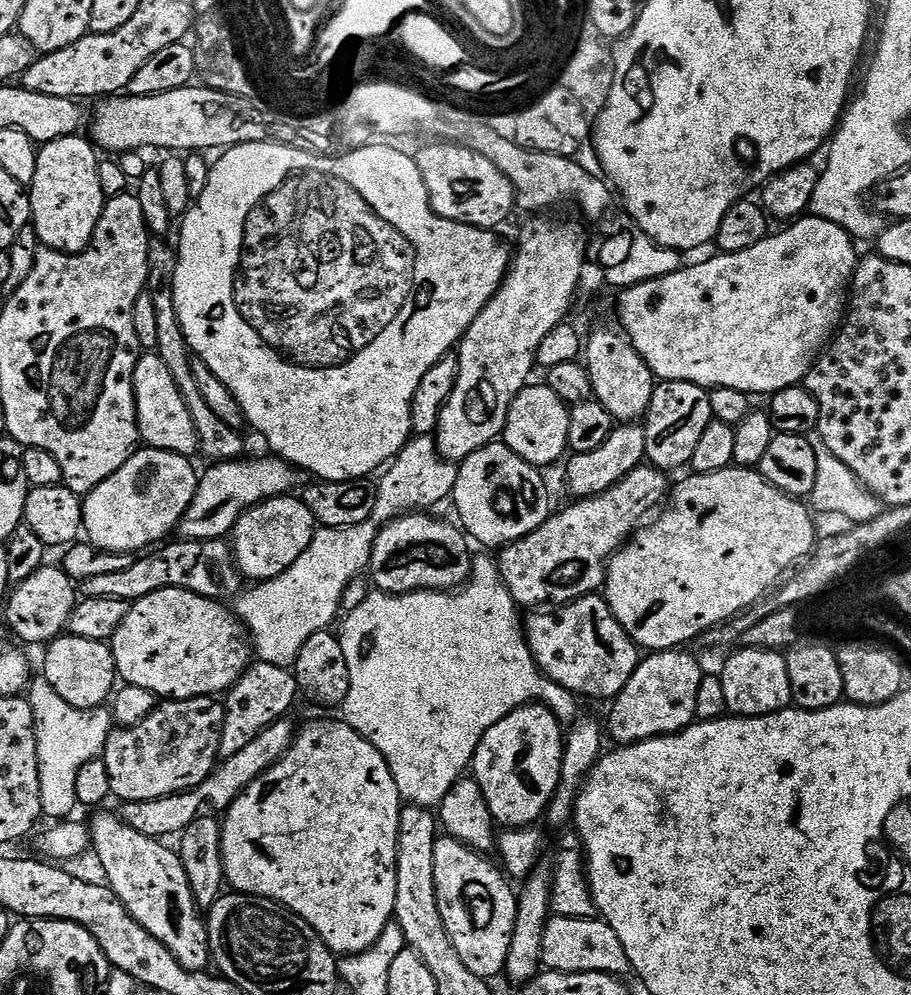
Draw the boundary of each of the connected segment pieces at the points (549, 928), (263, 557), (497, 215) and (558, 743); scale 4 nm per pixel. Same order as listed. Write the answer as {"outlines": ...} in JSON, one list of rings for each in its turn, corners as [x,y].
{"outlines":[[[[553,915],[542,934],[542,964],[553,972],[605,972],[610,976],[627,977],[632,972],[632,963],[628,961],[626,950],[614,934],[612,927],[603,918],[566,918]]],[[[295,495],[276,496],[273,500],[264,500],[246,510],[230,533],[230,547],[240,575],[248,582],[263,582],[278,578],[310,546],[318,525],[314,514],[304,505],[303,499]]],[[[434,142],[429,148],[415,153],[418,170],[426,182],[428,201],[439,216],[459,224],[469,224],[475,228],[499,229],[499,224],[516,208],[516,192],[512,183],[482,154],[473,148],[465,148],[459,143]]],[[[527,704],[490,726],[472,759],[471,775],[481,787],[497,825],[528,828],[545,815],[560,781],[565,729],[546,704]]]]}

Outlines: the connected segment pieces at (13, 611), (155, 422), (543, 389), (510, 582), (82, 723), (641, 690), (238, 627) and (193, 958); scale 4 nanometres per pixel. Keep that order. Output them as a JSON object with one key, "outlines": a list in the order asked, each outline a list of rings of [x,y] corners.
{"outlines":[[[[45,566],[39,568],[26,582],[11,589],[6,607],[3,609],[6,627],[13,637],[25,640],[28,644],[47,646],[57,636],[65,635],[70,614],[78,603],[77,585],[64,573],[63,567]]],[[[141,355],[134,370],[134,394],[141,441],[150,448],[161,448],[179,456],[195,457],[200,443],[194,430],[194,418],[190,418],[190,410],[174,382],[174,374],[170,374],[170,369],[166,362],[162,362],[160,355]]],[[[529,383],[528,387],[523,388],[514,398],[506,418],[502,441],[525,462],[532,464],[536,469],[547,470],[551,464],[558,463],[560,459],[563,461],[564,452],[569,451],[569,405],[564,404],[562,398],[558,398],[558,394],[548,388],[547,383],[536,383]]],[[[635,468],[601,496],[577,499],[572,502],[576,504],[552,514],[540,528],[500,548],[498,567],[517,605],[524,610],[540,610],[599,593],[606,579],[608,561],[632,539],[641,527],[640,519],[647,512],[655,513],[669,499],[668,480],[658,468]]],[[[42,678],[31,681],[26,689],[26,699],[32,708],[34,722],[36,723],[36,757],[38,758],[38,782],[40,783],[40,801],[42,802],[42,813],[49,816],[49,821],[60,822],[71,817],[72,812],[78,808],[75,796],[75,783],[78,770],[92,759],[103,757],[104,747],[108,736],[114,730],[113,713],[107,707],[91,708],[90,710],[78,710],[66,702],[66,698],[58,698],[54,686]]],[[[669,650],[666,652],[652,652],[651,654],[645,655],[643,659],[641,659],[640,664],[630,678],[630,682],[628,682],[622,690],[622,694],[617,696],[615,700],[611,701],[610,708],[612,708],[612,713],[609,714],[608,720],[606,719],[607,735],[611,737],[611,739],[613,736],[613,738],[616,739],[615,743],[617,745],[623,746],[626,744],[637,744],[643,740],[653,740],[655,736],[673,736],[674,733],[680,732],[684,728],[688,728],[696,720],[696,707],[698,706],[698,686],[702,686],[705,675],[705,669],[700,669],[699,662],[696,661],[690,653],[688,653],[688,650]]],[[[163,588],[135,601],[110,641],[119,679],[164,700],[227,693],[253,663],[254,649],[247,628],[226,605],[181,588]]],[[[104,810],[97,811],[97,816],[90,820],[91,851],[96,852],[97,858],[101,860],[100,868],[104,871],[103,879],[108,887],[116,899],[122,902],[122,906],[126,906],[134,922],[138,922],[138,926],[154,934],[154,938],[158,938],[158,942],[162,942],[162,946],[166,946],[166,950],[170,950],[170,954],[174,954],[174,958],[178,958],[182,966],[186,966],[191,972],[205,971],[212,959],[212,951],[208,945],[206,916],[196,904],[190,880],[180,861],[179,851],[175,847],[167,848],[167,843],[150,838],[146,834],[138,834],[138,830],[125,824],[117,813],[115,816],[112,812],[102,811]]]]}

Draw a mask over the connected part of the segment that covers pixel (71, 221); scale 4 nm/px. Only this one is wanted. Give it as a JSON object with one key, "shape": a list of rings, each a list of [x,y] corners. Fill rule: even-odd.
{"shape":[[[83,135],[63,136],[43,145],[38,151],[38,170],[34,170],[34,182],[30,185],[32,202],[31,225],[36,229],[36,237],[41,245],[53,248],[55,252],[82,252],[92,240],[94,230],[98,226],[98,218],[102,214],[106,197],[102,190],[102,182],[98,182],[98,170],[101,157],[91,139]]]}

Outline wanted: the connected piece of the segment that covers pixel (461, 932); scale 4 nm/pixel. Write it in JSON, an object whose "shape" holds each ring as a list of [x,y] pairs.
{"shape":[[[451,838],[437,839],[434,846],[434,886],[438,894],[438,910],[450,934],[450,942],[454,942],[458,958],[466,962],[466,967],[471,972],[485,978],[493,978],[492,976],[504,972],[504,963],[510,950],[510,938],[514,934],[517,893],[511,888],[513,885],[506,879],[505,873],[495,863],[492,865],[488,859],[487,855],[475,852],[462,842]]]}

